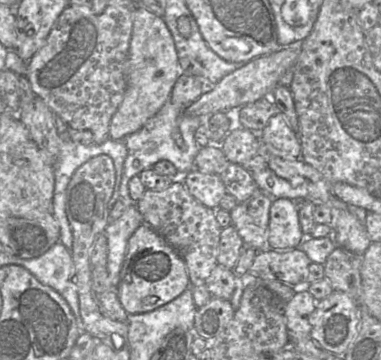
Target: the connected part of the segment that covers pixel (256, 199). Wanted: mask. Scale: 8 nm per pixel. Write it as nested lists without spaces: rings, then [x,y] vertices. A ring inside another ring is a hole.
[[[257,190],[250,198],[240,202],[230,211],[232,225],[243,242],[257,251],[271,248],[268,244],[268,226],[272,201],[273,198],[268,194]]]

